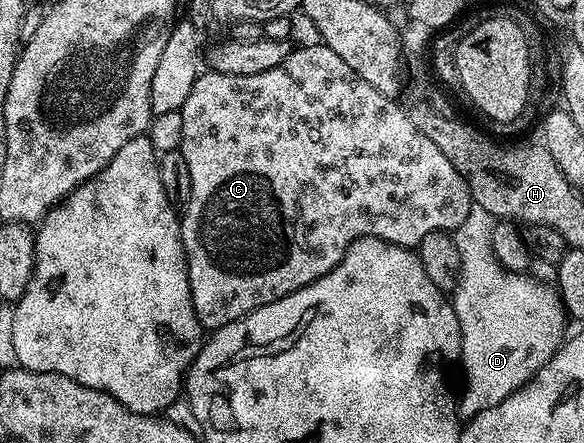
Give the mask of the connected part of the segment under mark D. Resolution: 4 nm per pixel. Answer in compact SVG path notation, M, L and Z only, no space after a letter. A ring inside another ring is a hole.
M473 205L466 220L454 231L456 253L462 256L460 279L454 289L454 305L462 336L460 360L464 370L464 394L462 390L458 398L458 414L464 420L486 408L494 408L494 404L502 404L506 396L513 394L519 386L525 386L556 355L566 338L566 311L560 294L551 285L537 281L527 273L515 274L502 268L492 247L493 225L492 215L481 206Z

